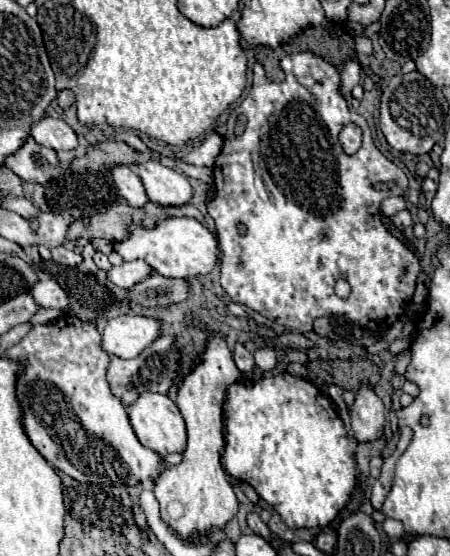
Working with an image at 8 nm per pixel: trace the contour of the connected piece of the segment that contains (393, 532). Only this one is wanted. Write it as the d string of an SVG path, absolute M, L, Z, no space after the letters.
M386 517L382 524L382 528L390 539L404 539L405 537L403 524L395 519Z

